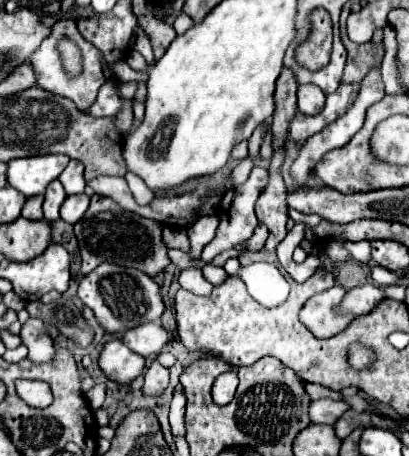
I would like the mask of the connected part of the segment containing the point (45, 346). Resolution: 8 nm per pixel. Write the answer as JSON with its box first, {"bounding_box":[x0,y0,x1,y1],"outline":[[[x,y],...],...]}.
{"bounding_box":[20,317,54,363],"outline":[[[30,317],[24,325],[22,325],[22,331],[20,331],[20,337],[22,337],[22,343],[28,347],[28,357],[36,363],[42,363],[42,361],[50,361],[52,359],[52,353],[54,353],[54,345],[52,345],[52,337],[46,329],[46,325],[42,323],[42,319],[36,319],[36,317]]]}

